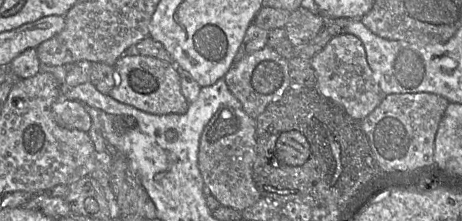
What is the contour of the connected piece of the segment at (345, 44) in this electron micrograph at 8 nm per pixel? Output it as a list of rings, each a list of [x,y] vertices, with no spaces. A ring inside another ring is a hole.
[[[345,33],[332,37],[310,62],[316,73],[318,91],[342,105],[357,120],[367,117],[386,96],[367,62],[362,41],[353,34]]]

